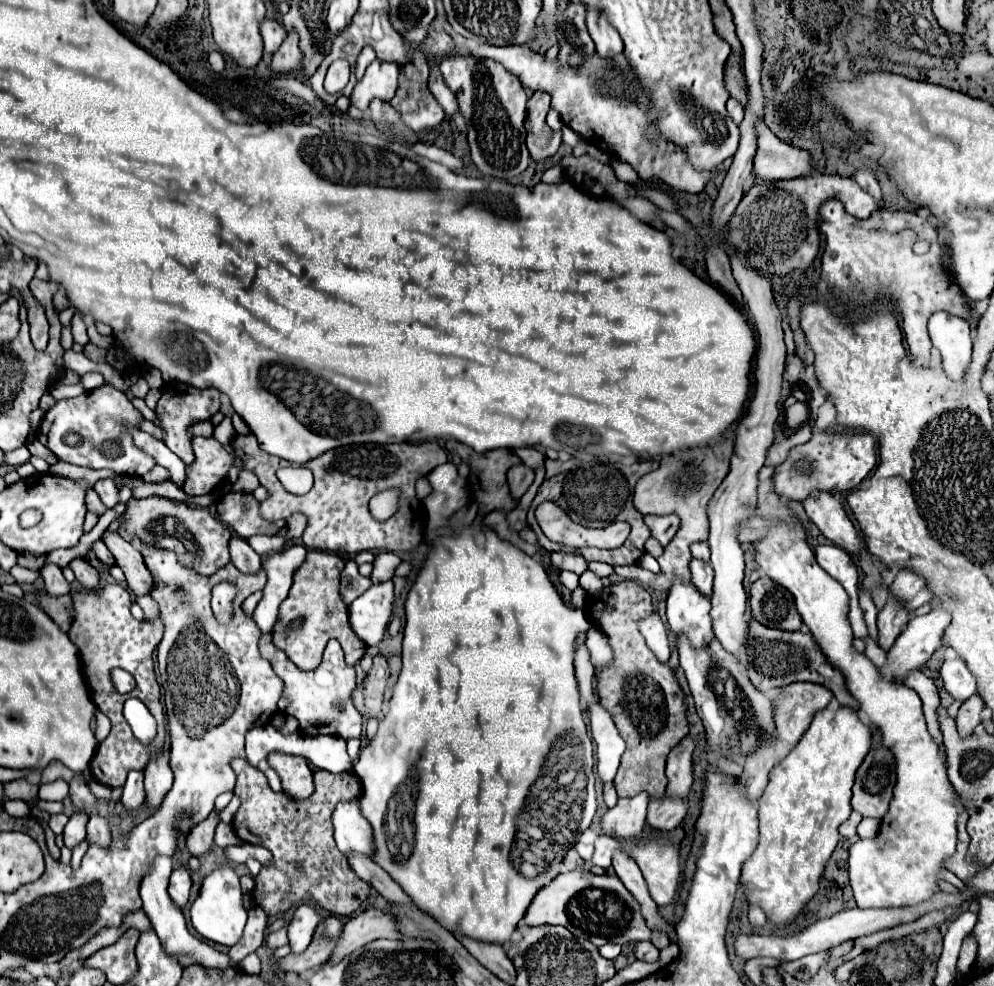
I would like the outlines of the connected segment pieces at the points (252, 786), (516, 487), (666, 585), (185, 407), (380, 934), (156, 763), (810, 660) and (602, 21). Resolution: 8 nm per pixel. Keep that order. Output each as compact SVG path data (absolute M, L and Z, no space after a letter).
M234 758L232 770L238 776L234 794L240 798L240 808L236 810L236 814L232 818L232 826L234 826L234 830L236 830L236 834L242 842L264 846L266 850L272 852L272 862L264 864L260 874L254 878L256 886L250 892L254 904L260 906L268 916L276 916L280 912L286 912L292 904L298 904L302 900L312 902L312 904L320 904L320 908L328 910L334 916L350 916L356 908L360 908L360 904L366 900L366 896L370 892L370 886L366 882L362 882L352 872L344 854L340 854L340 850L336 850L336 842L334 842L334 836L332 836L332 820L330 820L332 810L340 800L358 798L360 784L358 784L356 774L354 772L332 774L332 772L326 772L326 770L316 770L314 772L316 792L308 800L296 802L296 800L290 800L284 792L274 792L266 782L264 772L250 766L244 758Z
M518 464L518 466L512 466L508 470L508 486L510 486L510 494L514 500L522 498L526 494L526 490L532 486L534 482L534 470L524 466L524 464Z
M730 440L720 444L708 444L702 448L688 448L676 454L668 454L660 460L660 468L642 476L634 490L634 506L642 514L676 514L680 518L680 530L674 540L664 548L664 554L658 558L662 572L652 574L638 564L634 566L612 566L614 572L624 580L634 580L638 584L650 586L652 590L668 592L672 582L690 582L690 544L702 542L708 538L708 514L706 506L716 488L722 484L730 470Z
M168 382L162 386L162 398L158 400L156 406L156 416L162 422L162 428L166 432L166 446L178 454L186 464L190 464L194 460L194 452L192 452L192 436L190 436L190 426L194 422L200 420L208 420L212 414L216 414L220 410L220 402L218 402L220 392L214 388L208 390L198 390L192 388L188 384L180 384L180 382Z
M368 908L344 924L336 950L332 952L332 958L328 958L326 964L336 964L352 950L362 948L364 944L378 938L400 938L400 934L392 914L386 914L376 908Z
M162 750L154 756L154 760L144 770L144 786L146 786L146 804L148 808L158 808L172 788L172 770L168 764L168 752Z
M750 618L748 620L748 652L750 652L750 662L752 662L752 670L748 672L748 676L758 690L764 692L770 688L788 686L792 682L822 682L834 692L840 706L858 710L858 702L848 694L840 670L836 670L828 662L828 658L824 658L820 646L816 646L816 640L812 638L810 632L804 634L804 632L776 630Z
M588 8L586 24L588 24L588 32L590 32L592 40L596 42L596 54L600 58L614 58L616 54L622 52L622 38L608 24L604 14L598 14L598 10Z

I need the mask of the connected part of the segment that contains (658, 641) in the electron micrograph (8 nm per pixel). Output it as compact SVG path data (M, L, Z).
M652 612L648 618L638 622L638 628L642 636L646 638L648 648L656 654L660 662L668 662L670 658L670 644L668 644L668 634L666 634L666 624L662 622L658 612Z

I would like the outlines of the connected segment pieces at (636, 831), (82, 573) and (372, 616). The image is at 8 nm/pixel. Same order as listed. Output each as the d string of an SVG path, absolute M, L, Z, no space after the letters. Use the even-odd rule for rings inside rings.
M640 792L632 798L618 798L618 804L610 808L602 820L602 832L616 836L616 838L638 838L642 834L644 822L646 822L646 806L650 796L646 792Z
M76 558L70 562L70 568L76 574L76 580L86 588L86 590L94 590L100 584L100 576L98 570L92 568L84 558Z
M380 582L372 584L360 598L348 606L352 630L366 642L366 646L376 646L386 632L392 616L394 584Z

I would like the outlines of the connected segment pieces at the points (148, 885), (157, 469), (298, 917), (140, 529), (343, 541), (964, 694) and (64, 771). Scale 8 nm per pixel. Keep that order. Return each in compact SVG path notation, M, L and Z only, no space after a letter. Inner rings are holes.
M158 856L156 862L154 862L152 872L144 876L142 886L140 886L140 896L142 896L142 902L144 902L142 908L144 908L144 912L148 914L148 918L150 918L150 922L152 922L152 928L156 930L160 942L164 944L166 954L170 954L172 958L188 956L194 964L200 964L200 966L204 966L204 968L228 968L228 966L232 966L232 960L230 960L228 954L218 952L216 948L212 948L210 944L194 938L194 936L188 932L182 910L176 908L176 904L172 904L172 898L170 898L168 892L166 892L170 874L172 874L172 860L166 858L166 856Z
M154 466L148 474L142 476L144 482L164 482L164 480L170 480L170 474L168 470L164 470L162 466Z
M304 904L294 910L294 916L288 924L288 944L294 954L302 954L308 948L318 922L320 922L320 918L318 918L314 906Z
M148 496L132 498L122 518L126 532L134 536L136 542L172 550L180 558L180 564L194 568L200 576L212 576L216 570L230 562L228 542L232 538L232 530L224 522L214 518L206 508L192 508L184 502L176 502L170 498Z
M254 434L236 436L232 440L234 454L242 460L244 468L254 472L264 488L268 488L270 498L262 502L262 516L266 520L290 518L292 514L304 514L308 524L304 530L304 544L314 550L338 552L346 550L350 556L372 550L372 552L404 552L416 548L424 538L424 506L414 494L414 476L416 480L428 472L432 472L438 464L448 460L446 452L432 442L416 442L416 444L350 444L324 452L322 456L308 460L304 466L314 474L314 486L306 496L290 496L276 478L276 470L282 466L290 466L288 460L272 456L264 452ZM386 488L400 488L400 510L394 518L386 522L378 522L368 512L368 502L374 494Z
M960 658L946 660L942 664L942 668L940 668L940 678L944 682L946 692L954 700L964 702L964 700L972 698L974 694L978 694L978 690L976 690L976 678L970 674L968 666Z
M50 762L50 764L42 770L42 784L54 782L56 778L64 778L66 782L70 782L72 776L74 776L74 772L68 770L62 762Z

